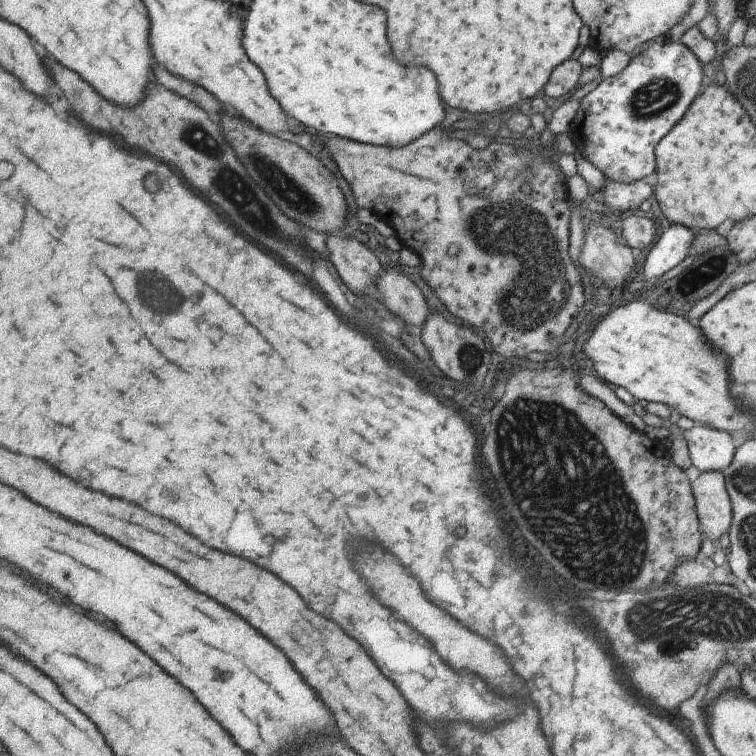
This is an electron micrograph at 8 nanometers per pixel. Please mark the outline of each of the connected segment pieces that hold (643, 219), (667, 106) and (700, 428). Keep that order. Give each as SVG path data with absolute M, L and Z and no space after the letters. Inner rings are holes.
M629 213L622 220L622 237L633 250L644 250L657 236L658 224L649 215Z
M669 40L660 43L650 41L642 47L642 52L634 55L624 72L604 78L592 92L580 100L576 110L576 117L571 122L570 133L573 141L588 162L592 162L603 176L614 182L636 182L650 176L656 166L655 147L658 142L672 130L672 126L684 116L690 104L702 90L704 78L703 64L700 63L692 52L678 42Z
M695 423L688 432L683 431L692 465L702 472L721 472L733 462L735 452L732 436L724 430Z

